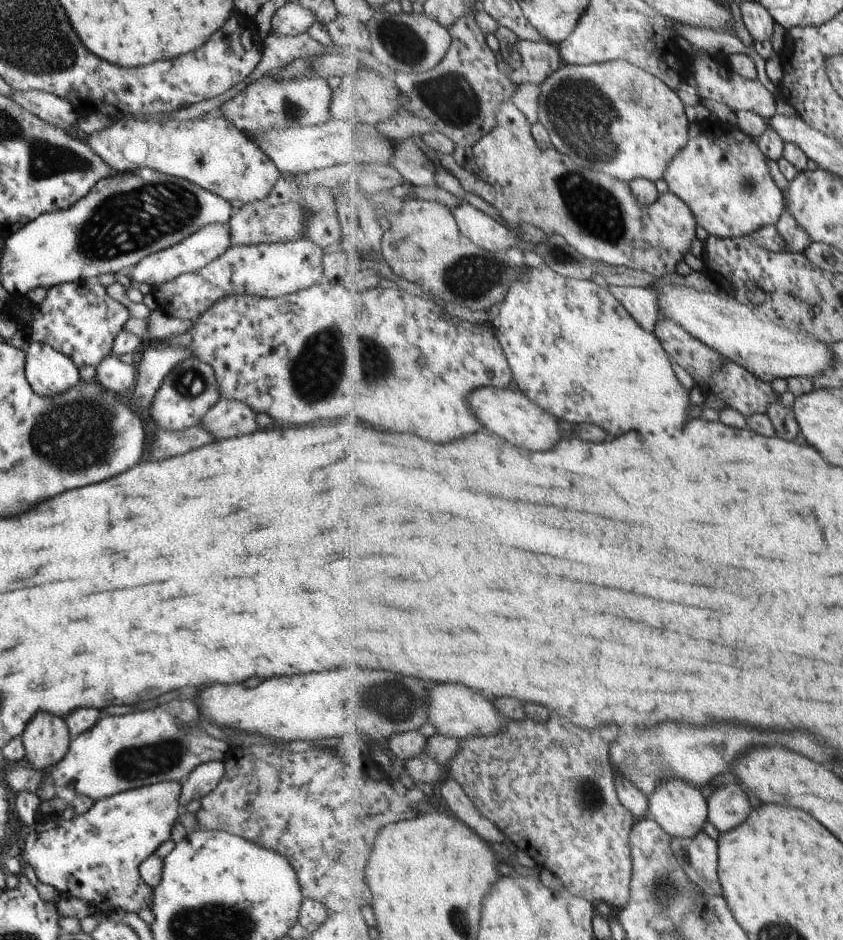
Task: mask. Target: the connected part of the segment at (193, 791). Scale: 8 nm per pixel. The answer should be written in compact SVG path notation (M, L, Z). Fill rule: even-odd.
M207 761L198 764L181 781L180 795L178 798L179 811L191 800L200 800L203 795L209 794L219 779L223 776L224 764L222 761Z

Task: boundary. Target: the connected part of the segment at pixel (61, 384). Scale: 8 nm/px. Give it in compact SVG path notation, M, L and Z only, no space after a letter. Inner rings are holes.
M27 341L24 345L24 377L40 397L66 393L80 381L78 368L49 345Z

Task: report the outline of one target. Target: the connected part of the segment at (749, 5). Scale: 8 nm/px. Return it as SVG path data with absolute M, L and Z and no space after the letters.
M745 1L740 6L743 22L753 40L759 44L773 38L775 19L760 3Z

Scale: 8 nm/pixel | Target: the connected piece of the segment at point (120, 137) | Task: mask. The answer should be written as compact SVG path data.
M215 113L204 119L187 121L121 119L106 129L92 132L86 144L114 171L124 173L147 167L175 178L184 178L228 202L262 201L281 176L259 146Z

